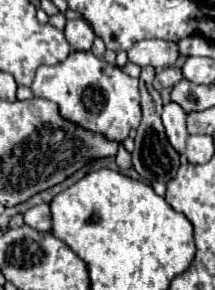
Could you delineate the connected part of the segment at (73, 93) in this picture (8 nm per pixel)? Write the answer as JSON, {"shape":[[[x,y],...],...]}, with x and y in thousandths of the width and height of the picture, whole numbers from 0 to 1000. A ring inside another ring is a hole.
{"shape":[[[428,176],[316,190],[316,210],[251,231],[177,231],[149,286],[158,334],[260,348],[298,410],[363,424],[409,452],[474,459],[502,479],[577,486],[605,445],[651,431],[651,321],[642,272],[614,272],[567,238],[502,224],[484,203],[428,190]]]}

